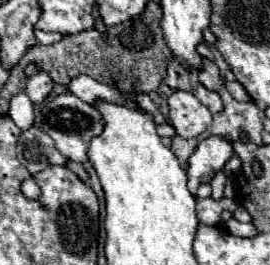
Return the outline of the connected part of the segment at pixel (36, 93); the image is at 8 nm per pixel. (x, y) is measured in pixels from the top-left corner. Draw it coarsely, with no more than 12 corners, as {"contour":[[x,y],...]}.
{"contour":[[39,67],[27,81],[27,97],[41,103],[53,89],[53,79]]}

